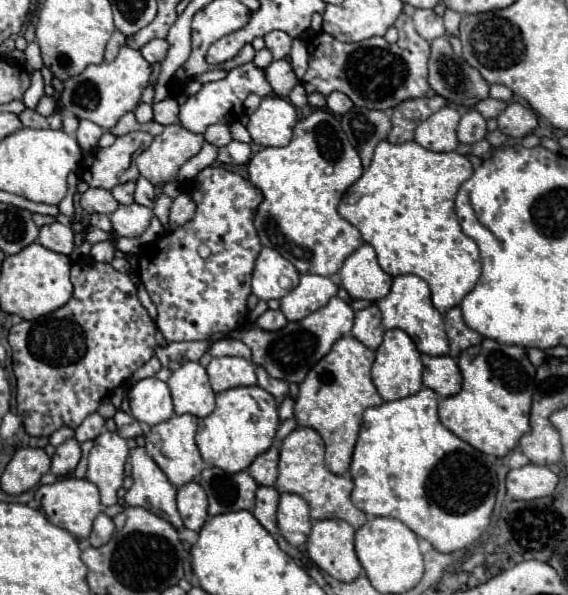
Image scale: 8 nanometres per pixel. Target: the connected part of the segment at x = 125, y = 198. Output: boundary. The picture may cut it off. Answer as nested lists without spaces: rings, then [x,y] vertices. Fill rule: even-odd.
[[[126,182],[126,184],[114,186],[114,188],[112,188],[112,196],[114,196],[120,204],[132,204],[132,202],[134,202],[134,188],[136,188],[136,182]]]

